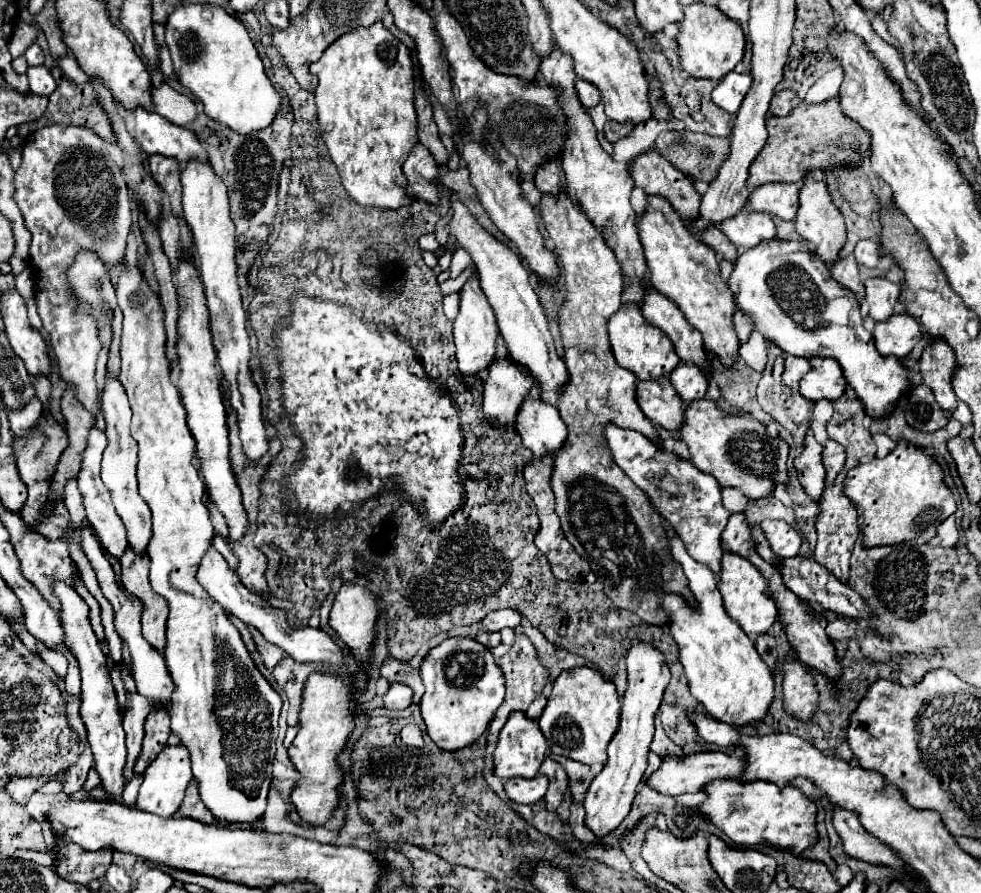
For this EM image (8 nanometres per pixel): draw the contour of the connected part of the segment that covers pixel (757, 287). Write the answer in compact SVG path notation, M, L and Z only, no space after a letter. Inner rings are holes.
M773 239L773 241L765 241L759 243L757 247L747 249L743 255L739 255L735 269L731 273L729 279L729 289L735 295L735 303L741 311L745 311L747 315L751 315L755 329L769 341L773 341L775 345L779 345L783 351L787 351L789 355L795 357L831 357L831 359L823 359L823 365L817 369L811 369L799 383L799 391L805 399L809 401L819 401L819 399L829 399L835 401L845 393L845 387L849 383L849 387L855 389L859 401L863 401L863 409L869 417L873 419L883 419L893 411L895 401L911 387L911 371L895 357L883 357L877 353L873 337L869 337L869 331L863 329L861 323L861 315L859 315L859 307L857 301L853 299L853 295L841 287L833 277L829 267L811 251L811 247L805 241L781 241L781 239ZM837 295L847 295L853 299L853 311L849 313L849 325L829 325L823 321L821 317L821 297L823 299L833 299Z

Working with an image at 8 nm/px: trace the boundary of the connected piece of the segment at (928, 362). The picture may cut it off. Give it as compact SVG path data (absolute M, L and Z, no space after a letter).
M931 339L919 359L919 371L923 383L933 389L939 405L943 405L943 409L947 411L953 411L957 407L957 397L951 385L955 371L953 349L941 339Z

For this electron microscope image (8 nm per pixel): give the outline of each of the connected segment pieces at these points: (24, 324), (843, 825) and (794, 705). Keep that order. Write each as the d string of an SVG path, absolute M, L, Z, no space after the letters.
M15 287L1 291L1 315L5 321L5 333L13 351L23 359L31 375L49 373L49 355L47 343L41 333L29 325L27 305Z
M835 805L833 827L837 829L839 837L843 839L843 847L845 847L847 855L863 859L867 863L889 865L893 869L905 867L905 863L899 857L895 857L895 853L885 843L881 843L877 837L871 837L871 833L867 833L867 829L863 829L857 813L839 809L839 805Z
M795 661L783 663L785 679L783 679L783 697L785 697L785 709L795 713L799 719L807 721L817 711L817 689L807 673L807 669Z

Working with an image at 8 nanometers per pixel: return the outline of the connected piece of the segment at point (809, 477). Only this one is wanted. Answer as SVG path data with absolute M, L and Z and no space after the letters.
M809 431L805 439L805 451L801 457L795 459L799 483L815 503L821 501L821 495L825 489L825 467L821 463L821 451L823 447L815 441L813 433Z

